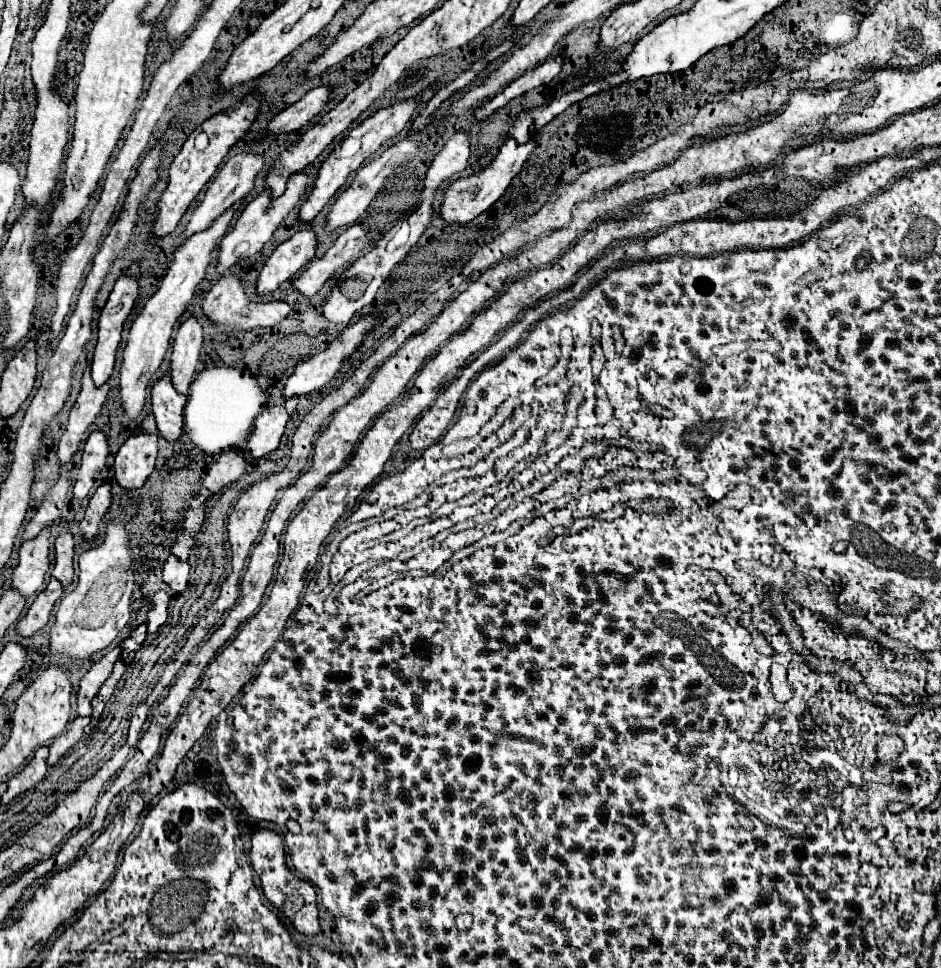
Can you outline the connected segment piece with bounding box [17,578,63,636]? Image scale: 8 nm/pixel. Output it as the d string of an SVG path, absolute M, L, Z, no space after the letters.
M51 578L47 588L37 594L29 612L17 622L17 634L19 636L33 636L35 632L39 632L49 622L51 608L61 594L63 594L63 586L55 578Z

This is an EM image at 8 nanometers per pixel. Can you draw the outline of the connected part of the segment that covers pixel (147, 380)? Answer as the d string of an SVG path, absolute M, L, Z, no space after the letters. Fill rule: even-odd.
M241 202L237 206L233 206L233 210L227 210L223 214L223 218L219 218L209 230L193 234L175 252L173 264L171 264L161 288L153 294L153 298L147 300L145 308L141 310L137 320L133 322L131 330L129 330L129 336L127 336L127 344L123 348L123 364L121 364L121 372L119 372L119 402L121 402L121 408L123 408L123 412L129 420L137 420L137 416L143 412L145 398L147 398L147 388L151 384L151 376L159 370L159 366L163 362L163 356L165 356L169 340L171 340L173 326L181 318L181 314L185 312L187 304L191 302L197 284L205 276L205 268L209 264L211 252L215 250L217 242L225 236L227 228L231 224L231 218L233 218L233 214L237 212L239 206L241 206Z

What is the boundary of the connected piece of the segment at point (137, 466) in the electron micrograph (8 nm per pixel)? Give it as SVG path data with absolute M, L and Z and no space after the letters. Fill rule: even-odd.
M147 416L141 430L133 432L115 454L115 480L127 490L137 490L145 484L155 468L159 430L153 416Z

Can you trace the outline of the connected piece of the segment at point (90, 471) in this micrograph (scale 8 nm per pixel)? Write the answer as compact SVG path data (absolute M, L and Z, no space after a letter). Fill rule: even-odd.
M93 432L89 436L89 440L85 442L83 446L83 456L81 456L81 466L79 466L79 474L77 474L77 480L75 480L75 486L73 486L73 498L77 500L83 500L91 486L95 484L95 478L97 474L101 472L101 468L105 466L105 460L109 456L109 450L107 450L107 438L103 432Z

